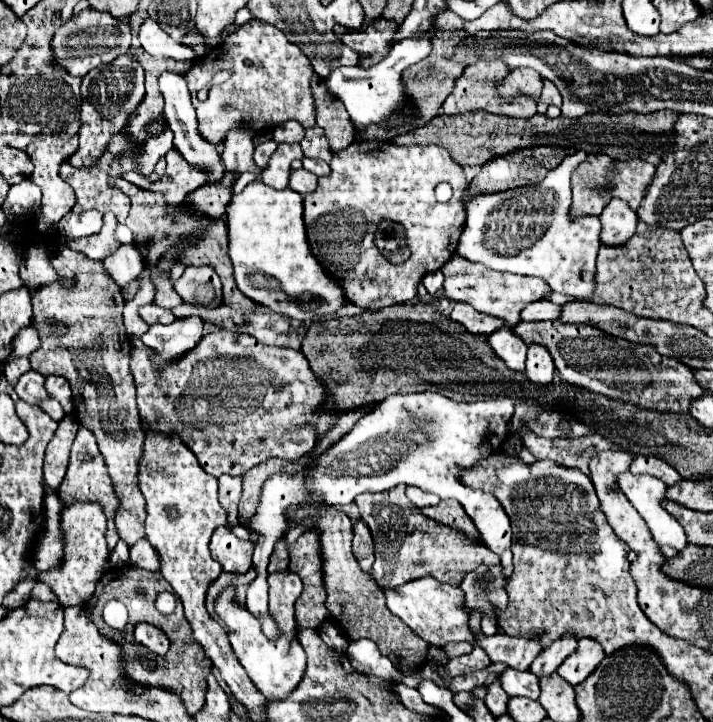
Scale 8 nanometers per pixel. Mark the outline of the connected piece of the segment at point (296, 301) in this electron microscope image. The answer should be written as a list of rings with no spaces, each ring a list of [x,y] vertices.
[[[254,180],[240,196],[230,200],[226,218],[230,260],[242,294],[296,320],[314,320],[314,316],[334,314],[348,304],[342,280],[326,272],[316,256],[312,256],[304,226],[304,204],[298,192],[290,188],[274,190]]]

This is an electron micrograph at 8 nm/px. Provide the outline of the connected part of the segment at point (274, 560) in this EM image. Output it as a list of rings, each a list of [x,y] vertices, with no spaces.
[[[281,538],[274,547],[274,550],[270,556],[270,562],[268,565],[268,572],[272,573],[280,569],[280,565],[283,562],[289,560],[288,549],[285,543],[285,539]]]

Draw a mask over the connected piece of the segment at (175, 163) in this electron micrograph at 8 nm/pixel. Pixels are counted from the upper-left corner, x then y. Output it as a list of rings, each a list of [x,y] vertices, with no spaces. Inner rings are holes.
[[[172,148],[166,154],[166,162],[168,162],[166,174],[158,182],[150,182],[148,178],[134,174],[134,172],[122,174],[122,178],[126,178],[126,180],[130,178],[130,182],[134,182],[140,188],[164,194],[168,204],[180,204],[186,198],[186,194],[194,192],[208,180],[206,172],[202,172],[202,170],[190,166],[186,160],[182,160],[182,154],[176,148]]]

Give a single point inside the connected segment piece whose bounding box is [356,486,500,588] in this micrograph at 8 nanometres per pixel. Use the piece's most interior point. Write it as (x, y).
(405, 550)

